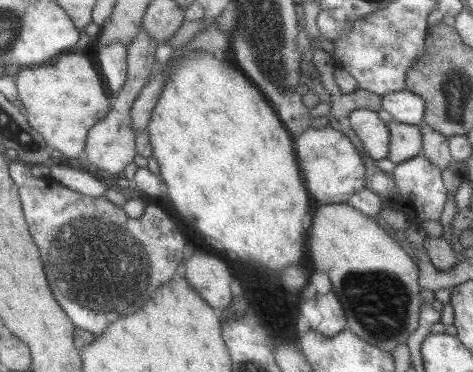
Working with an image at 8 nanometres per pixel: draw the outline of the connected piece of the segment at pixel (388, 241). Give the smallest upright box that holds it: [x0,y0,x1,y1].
[308,203,420,352]

